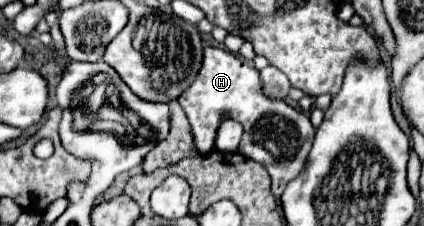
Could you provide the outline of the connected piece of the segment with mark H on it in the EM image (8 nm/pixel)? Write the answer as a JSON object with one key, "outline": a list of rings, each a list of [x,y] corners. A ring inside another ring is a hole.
{"outline":[[[206,46],[198,78],[194,80],[194,86],[190,86],[190,90],[178,98],[178,102],[190,120],[198,152],[202,154],[208,154],[213,149],[218,114],[222,110],[230,110],[230,118],[244,126],[244,136],[240,142],[242,154],[266,166],[272,176],[272,192],[276,198],[282,196],[286,184],[304,168],[316,132],[310,124],[310,118],[282,100],[266,98],[262,94],[258,70],[252,68],[248,60],[242,60],[224,48]]]}

